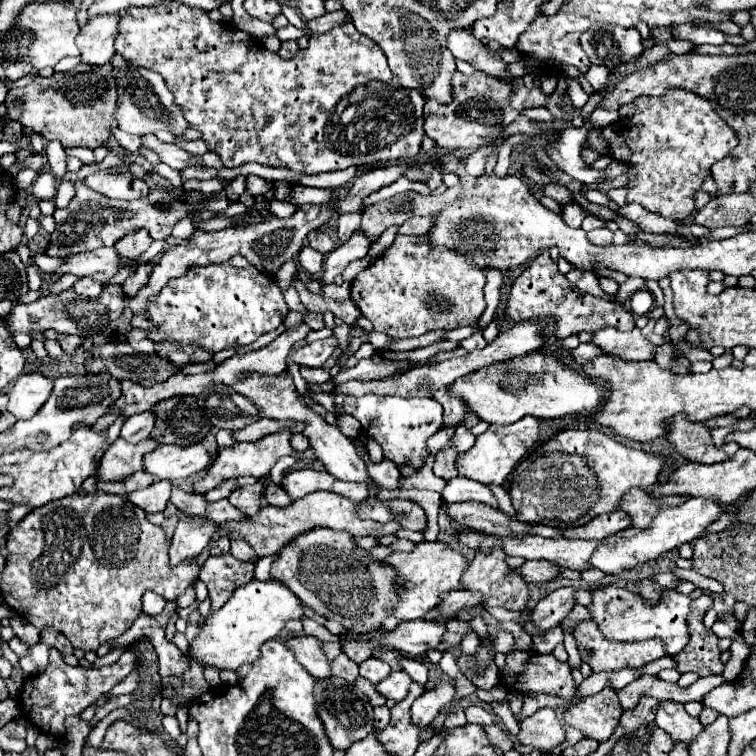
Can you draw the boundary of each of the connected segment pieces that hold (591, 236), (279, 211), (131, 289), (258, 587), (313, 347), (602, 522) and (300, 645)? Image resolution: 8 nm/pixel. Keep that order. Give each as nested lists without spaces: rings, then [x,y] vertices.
[[[607,228],[595,229],[588,232],[587,239],[593,245],[613,245],[613,233]]]
[[[274,199],[269,205],[271,214],[279,218],[288,218],[292,215],[292,204],[289,202]]]
[[[141,263],[141,265],[137,267],[137,271],[125,279],[123,289],[125,289],[127,297],[135,297],[135,295],[149,283],[151,271],[153,271],[153,265],[151,265],[151,263]]]
[[[253,579],[239,587],[219,611],[211,611],[207,615],[203,629],[189,643],[185,657],[197,659],[205,667],[213,665],[219,671],[237,671],[243,663],[255,663],[259,659],[259,647],[267,639],[277,637],[289,619],[303,619],[301,601],[283,583],[273,579]]]
[[[335,337],[325,339],[325,341],[315,341],[305,345],[299,351],[291,353],[291,359],[299,365],[307,365],[307,367],[323,367],[325,361],[333,355],[333,351],[339,349],[339,341]]]
[[[613,511],[613,513],[605,513],[599,515],[595,519],[591,519],[587,525],[583,527],[567,527],[563,529],[563,537],[565,539],[605,539],[609,535],[615,535],[623,529],[627,529],[631,525],[629,521],[631,517],[627,517],[627,513],[623,511]]]
[[[299,635],[299,637],[285,639],[283,643],[295,655],[299,665],[303,665],[303,669],[307,669],[309,675],[313,675],[315,679],[323,679],[323,677],[331,675],[329,661],[323,655],[323,643],[319,639],[309,637],[309,635]]]

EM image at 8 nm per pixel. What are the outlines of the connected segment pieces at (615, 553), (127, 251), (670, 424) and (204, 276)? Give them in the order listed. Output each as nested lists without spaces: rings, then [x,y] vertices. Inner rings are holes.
[[[693,497],[693,499],[687,499],[685,503],[677,505],[677,507],[665,507],[659,511],[659,515],[651,521],[651,525],[637,533],[635,537],[619,537],[617,539],[617,545],[615,547],[607,547],[607,545],[599,545],[595,549],[595,553],[591,555],[589,559],[589,565],[593,569],[599,569],[599,571],[605,571],[607,575],[615,573],[623,573],[627,569],[633,569],[641,563],[647,563],[651,559],[657,559],[661,553],[665,551],[671,551],[673,547],[677,545],[683,545],[683,543],[689,543],[693,541],[697,535],[701,535],[701,531],[705,527],[709,527],[719,515],[723,513],[723,505],[715,505],[715,503],[705,503],[701,497]]]
[[[137,229],[133,233],[127,233],[125,237],[121,237],[117,243],[115,243],[115,249],[121,257],[127,257],[127,259],[135,259],[139,257],[141,253],[147,251],[147,245],[151,243],[153,239],[147,235],[147,229]]]
[[[675,415],[667,421],[665,437],[679,455],[693,463],[713,465],[725,459],[725,453],[711,441],[711,429],[703,423],[691,423],[683,415]]]
[[[235,255],[223,263],[193,265],[185,275],[171,279],[159,295],[147,301],[147,317],[155,329],[147,337],[155,343],[197,345],[209,353],[251,345],[261,335],[279,327],[287,305],[275,279],[257,271],[245,257]]]

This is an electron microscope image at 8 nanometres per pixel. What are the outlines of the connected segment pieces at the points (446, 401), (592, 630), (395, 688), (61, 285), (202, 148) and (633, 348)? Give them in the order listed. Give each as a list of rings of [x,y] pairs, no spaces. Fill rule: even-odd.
[[[439,389],[439,393],[435,393],[433,395],[441,405],[443,405],[443,409],[445,409],[445,413],[443,413],[443,423],[445,423],[445,427],[455,427],[455,425],[461,425],[463,423],[463,417],[465,417],[465,413],[467,413],[467,407],[461,403],[461,401],[457,401],[457,397],[451,397],[449,393],[447,393],[447,389]]]
[[[583,621],[581,625],[577,625],[575,629],[575,641],[577,641],[577,649],[581,653],[581,659],[583,663],[587,663],[591,667],[593,673],[601,673],[601,671],[619,671],[619,669],[637,669],[637,667],[643,667],[647,665],[649,661],[655,661],[659,657],[665,655],[665,649],[663,649],[663,643],[661,641],[641,641],[641,643],[611,643],[607,641],[597,625],[593,621]]]
[[[393,671],[387,679],[377,683],[377,691],[385,699],[403,701],[407,697],[407,693],[409,693],[409,685],[411,685],[411,677],[405,671]]]
[[[63,275],[63,277],[59,277],[59,279],[51,285],[51,293],[59,295],[59,293],[71,289],[71,285],[73,285],[75,281],[77,281],[77,277],[73,277],[73,275]]]
[[[197,139],[197,141],[177,141],[177,145],[187,151],[187,153],[193,153],[193,155],[203,155],[209,151],[207,143],[203,139]]]
[[[603,327],[593,333],[593,343],[611,357],[623,361],[647,361],[655,357],[655,345],[651,345],[635,327],[629,333],[621,333],[613,327]]]

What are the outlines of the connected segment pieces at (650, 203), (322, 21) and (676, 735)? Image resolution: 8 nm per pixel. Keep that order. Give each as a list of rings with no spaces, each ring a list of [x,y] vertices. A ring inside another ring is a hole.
[[[667,89],[661,97],[641,95],[635,99],[635,107],[635,115],[601,129],[607,143],[603,157],[625,163],[633,171],[625,183],[627,203],[639,203],[651,213],[683,223],[695,211],[693,195],[701,189],[711,167],[735,149],[737,135],[707,101],[685,89]]]
[[[335,11],[335,13],[325,13],[317,19],[311,19],[307,21],[307,27],[311,33],[327,33],[331,31],[333,27],[341,25],[345,21],[345,11]]]
[[[661,701],[659,703],[655,723],[673,739],[673,745],[683,743],[687,747],[703,729],[701,721],[687,715],[683,705],[675,703],[675,701]]]

